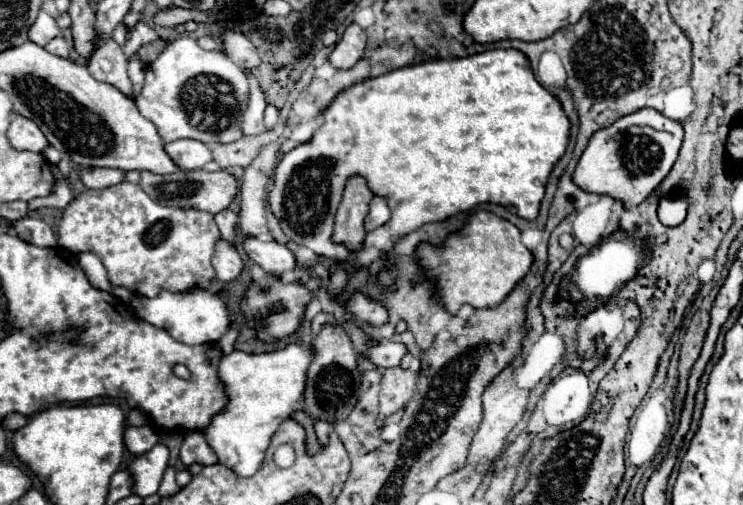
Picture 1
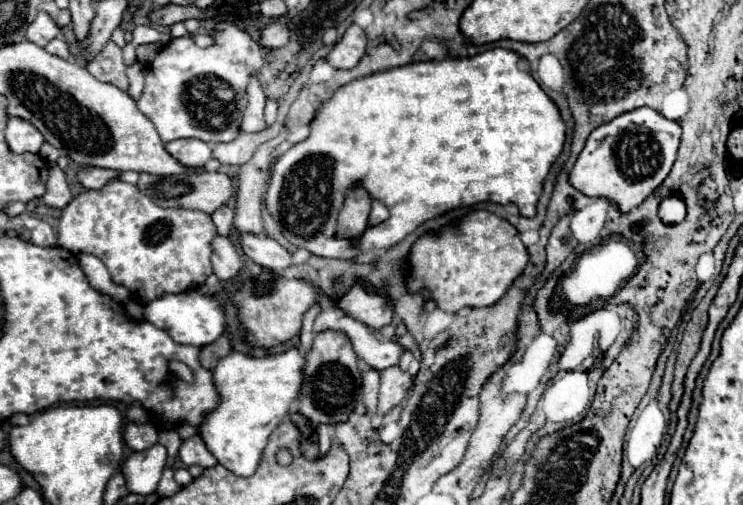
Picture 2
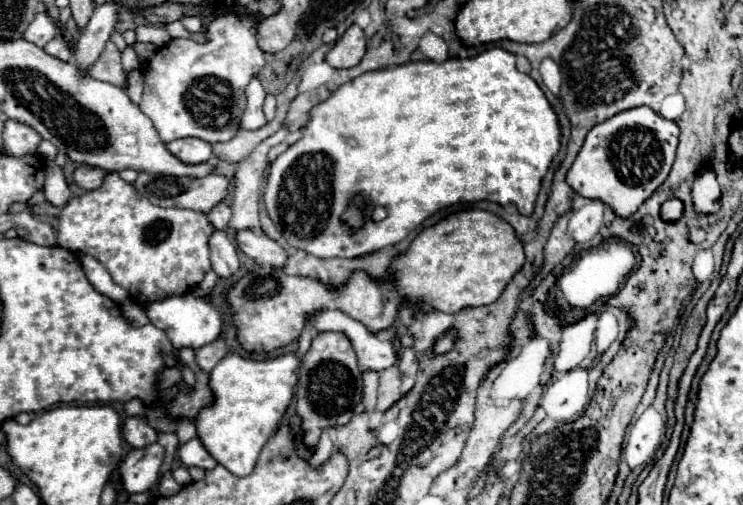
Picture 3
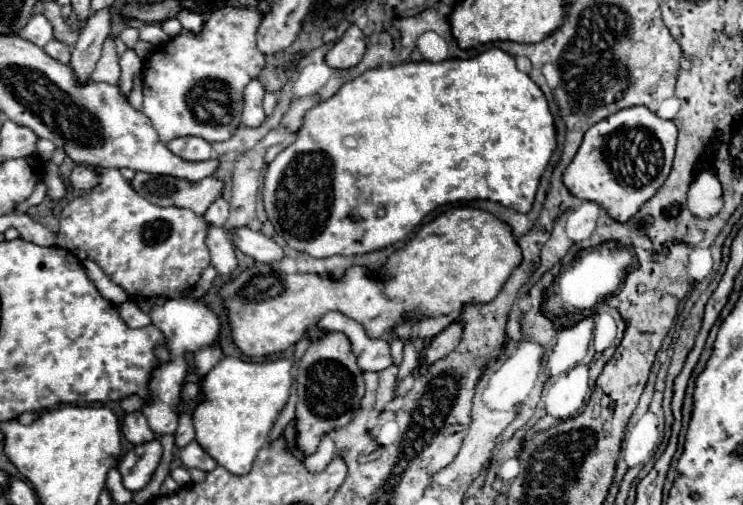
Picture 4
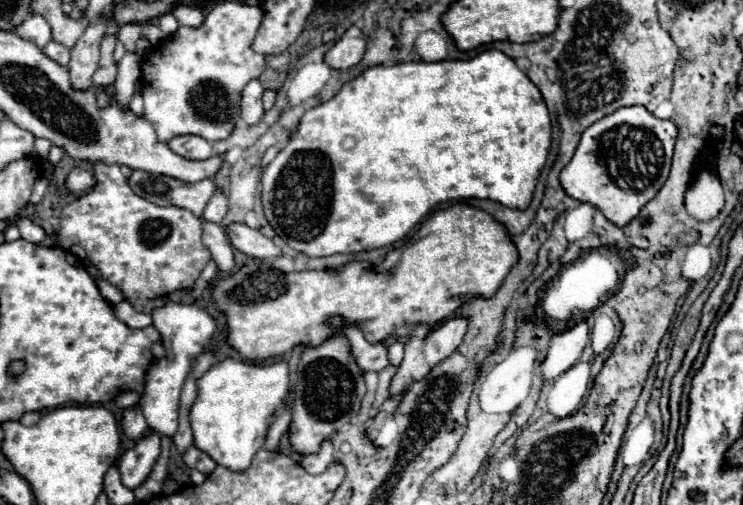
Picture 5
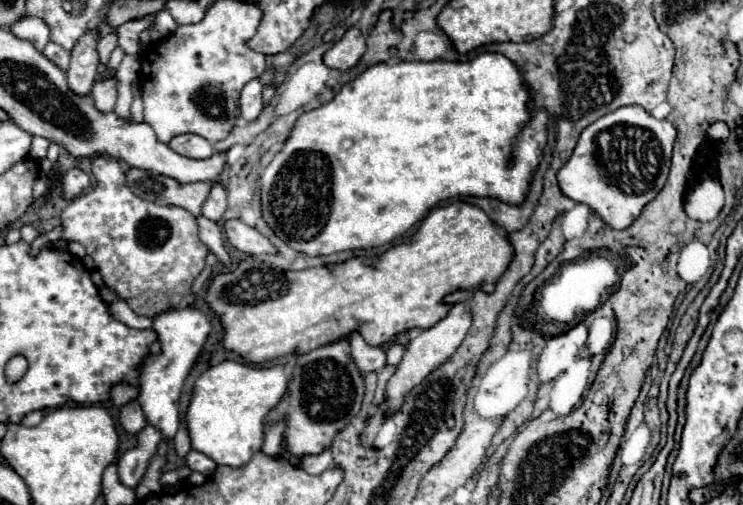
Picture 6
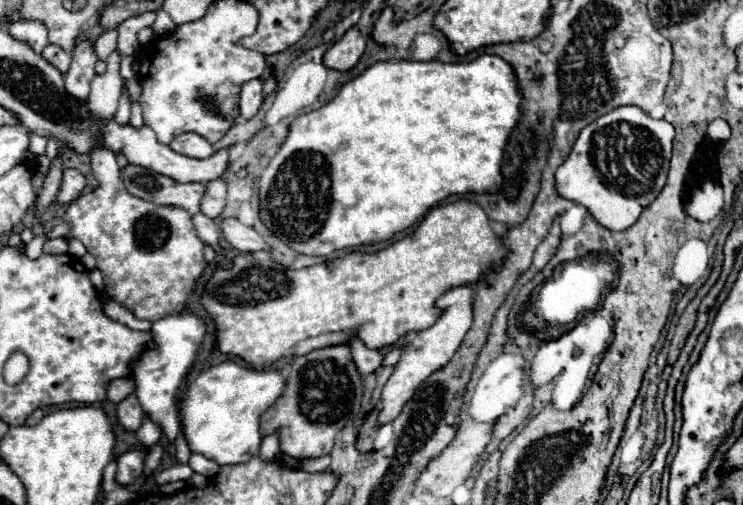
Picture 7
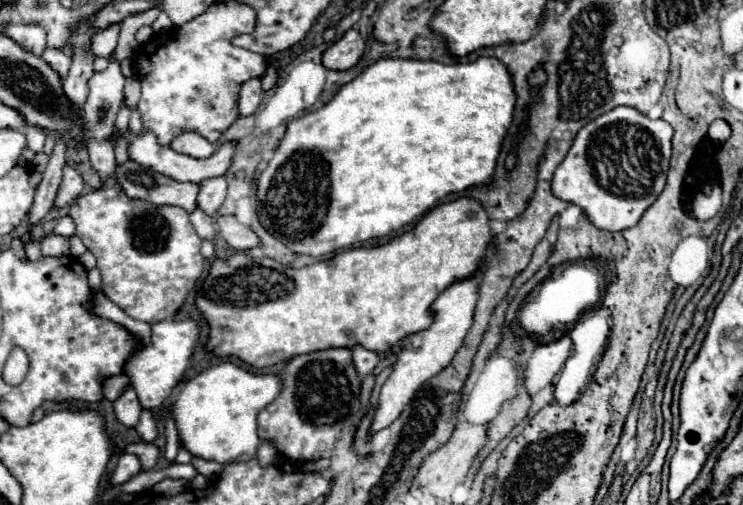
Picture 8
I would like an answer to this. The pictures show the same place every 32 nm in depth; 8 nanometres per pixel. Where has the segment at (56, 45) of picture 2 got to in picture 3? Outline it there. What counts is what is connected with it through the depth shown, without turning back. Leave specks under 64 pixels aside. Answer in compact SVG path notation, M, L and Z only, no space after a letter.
M62 38L50 40L50 42L44 46L44 50L46 50L50 56L56 56L56 58L60 58L60 60L64 60L64 62L70 62L70 60L72 60L72 52L70 52L68 44L66 44Z

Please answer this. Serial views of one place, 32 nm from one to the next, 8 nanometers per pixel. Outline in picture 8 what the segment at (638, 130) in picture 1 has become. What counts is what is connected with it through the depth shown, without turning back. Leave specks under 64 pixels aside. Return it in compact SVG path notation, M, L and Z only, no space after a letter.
M616 106L580 128L572 148L552 176L552 194L576 204L600 230L632 228L664 190L672 134L674 130L668 122L650 120L628 106Z

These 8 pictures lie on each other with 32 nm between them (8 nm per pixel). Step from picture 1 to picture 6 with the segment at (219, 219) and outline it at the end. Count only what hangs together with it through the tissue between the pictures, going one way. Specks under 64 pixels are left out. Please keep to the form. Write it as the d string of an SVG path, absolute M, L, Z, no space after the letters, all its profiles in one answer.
M212 182L212 192L208 194L208 200L204 202L202 214L214 222L222 218L226 210L226 188L220 182Z

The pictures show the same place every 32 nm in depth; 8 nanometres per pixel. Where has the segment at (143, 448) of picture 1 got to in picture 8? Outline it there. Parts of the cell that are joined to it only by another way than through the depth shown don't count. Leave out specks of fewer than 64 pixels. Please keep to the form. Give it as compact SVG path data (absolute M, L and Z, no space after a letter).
M132 384L126 386L126 390L114 400L114 414L124 426L136 426L140 408L142 406L138 402L138 396L136 396L136 390L132 388Z

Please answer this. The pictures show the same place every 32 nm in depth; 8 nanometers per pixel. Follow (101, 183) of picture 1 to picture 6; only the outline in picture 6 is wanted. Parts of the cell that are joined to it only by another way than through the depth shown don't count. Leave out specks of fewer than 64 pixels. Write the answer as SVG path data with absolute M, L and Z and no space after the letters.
M74 168L74 170L68 170L62 178L62 198L64 200L72 200L76 196L82 194L84 188L88 188L90 180L88 180L88 174L84 174L82 170Z

